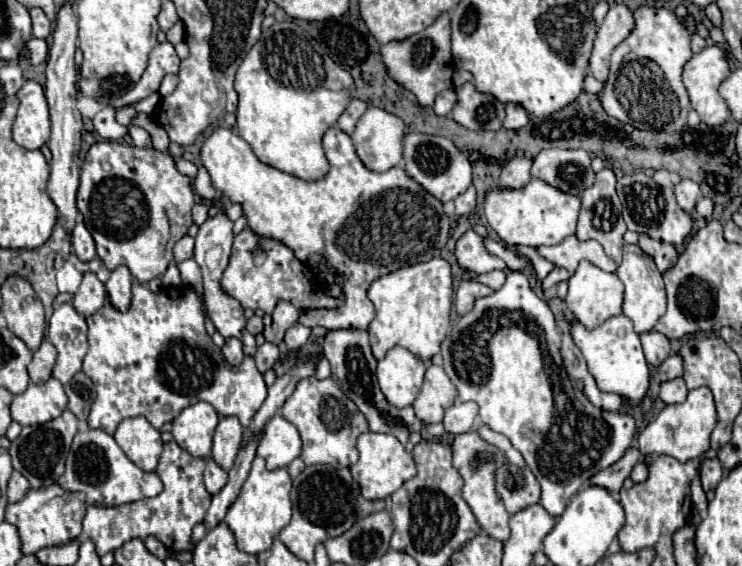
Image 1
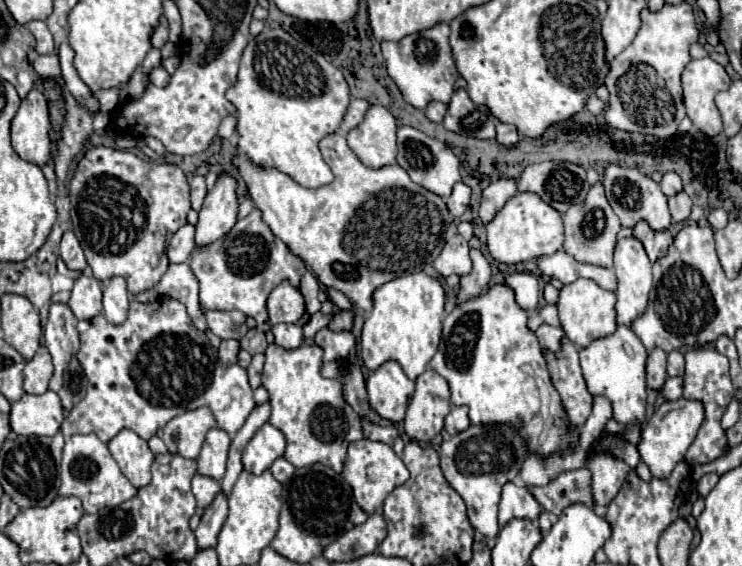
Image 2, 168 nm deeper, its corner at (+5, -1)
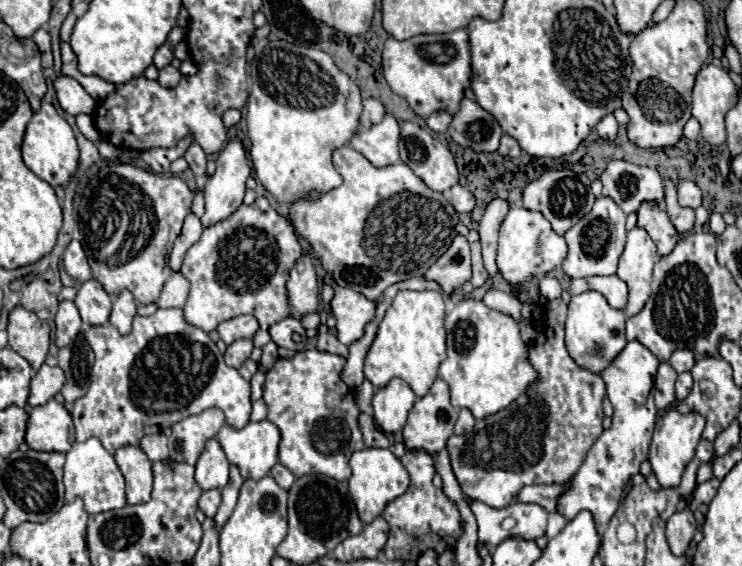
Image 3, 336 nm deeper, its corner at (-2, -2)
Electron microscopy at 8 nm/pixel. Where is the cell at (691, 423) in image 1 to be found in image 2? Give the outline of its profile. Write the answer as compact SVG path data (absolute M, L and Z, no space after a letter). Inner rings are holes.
M679 398L675 402L663 402L661 408L653 416L655 418L651 418L641 430L641 440L637 444L637 450L641 454L641 460L649 466L653 476L667 478L673 472L675 464L685 458L687 448L697 436L697 430L703 422L703 406L697 400Z

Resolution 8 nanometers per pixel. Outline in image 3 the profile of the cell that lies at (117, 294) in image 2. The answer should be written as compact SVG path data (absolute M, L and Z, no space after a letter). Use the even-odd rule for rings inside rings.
M122 291L114 305L112 305L112 313L110 313L110 323L120 331L120 335L128 335L132 329L132 319L136 315L136 301L132 297L130 291Z

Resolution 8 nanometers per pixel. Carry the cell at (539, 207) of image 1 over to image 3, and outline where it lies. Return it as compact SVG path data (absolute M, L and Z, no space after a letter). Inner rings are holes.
M512 207L500 227L500 245L498 245L498 269L504 281L512 287L520 287L526 281L546 275L548 271L562 265L566 257L566 241L556 235L550 223L538 211L528 211L524 207Z

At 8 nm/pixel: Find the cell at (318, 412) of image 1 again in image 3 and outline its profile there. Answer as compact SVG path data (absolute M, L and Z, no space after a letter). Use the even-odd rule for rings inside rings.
M310 349L300 351L292 359L278 359L266 373L262 399L268 407L268 421L272 421L282 435L278 461L296 477L320 473L336 481L348 481L348 459L354 451L364 449L354 393L340 379L344 363L346 359L340 355Z

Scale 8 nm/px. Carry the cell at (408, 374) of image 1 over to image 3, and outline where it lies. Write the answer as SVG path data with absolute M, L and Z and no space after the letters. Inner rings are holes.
M392 379L384 389L376 389L372 405L378 429L386 435L402 431L414 403L416 395L402 379Z

